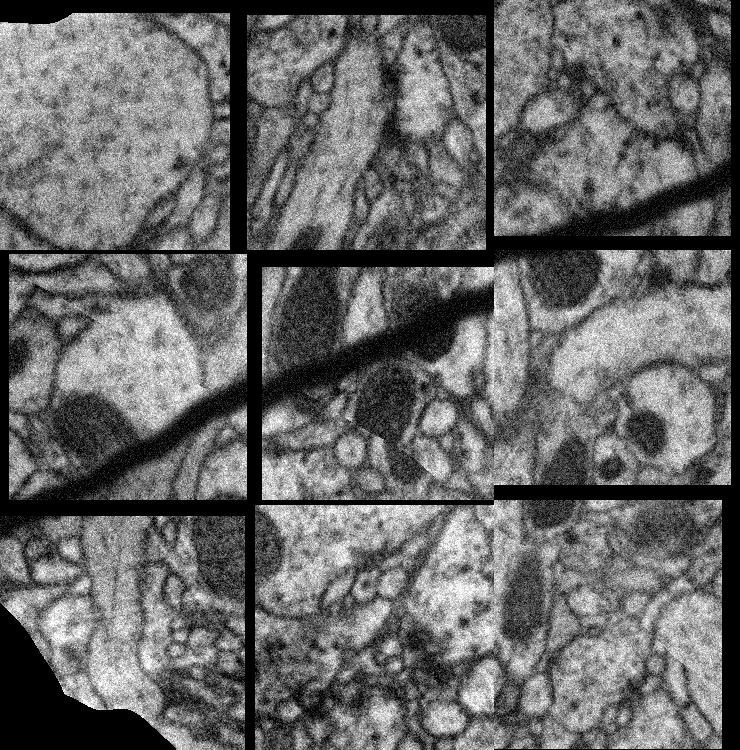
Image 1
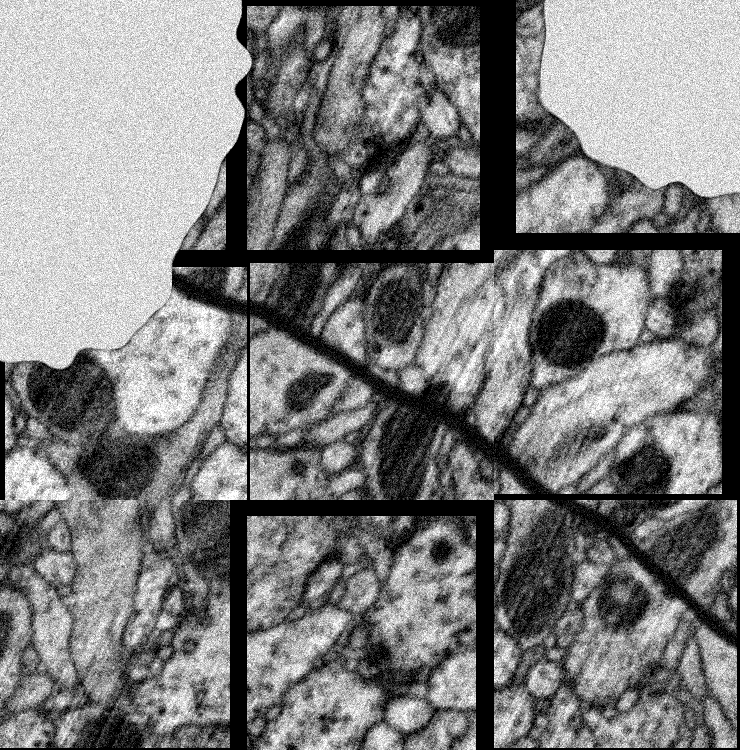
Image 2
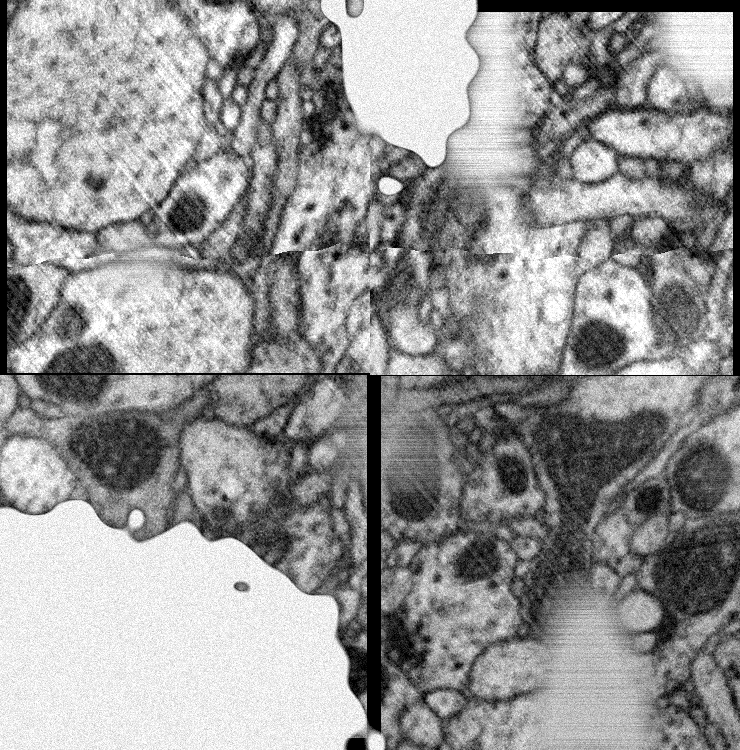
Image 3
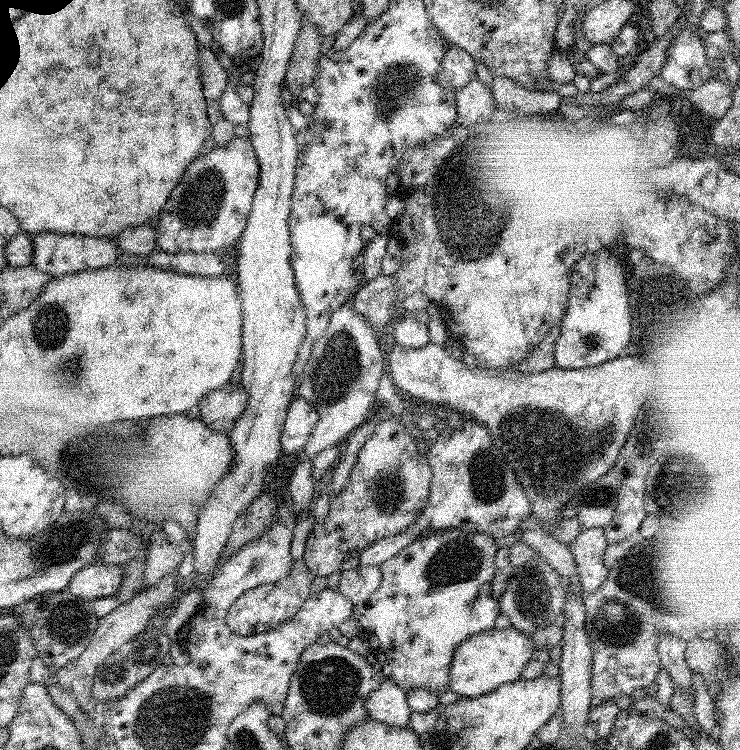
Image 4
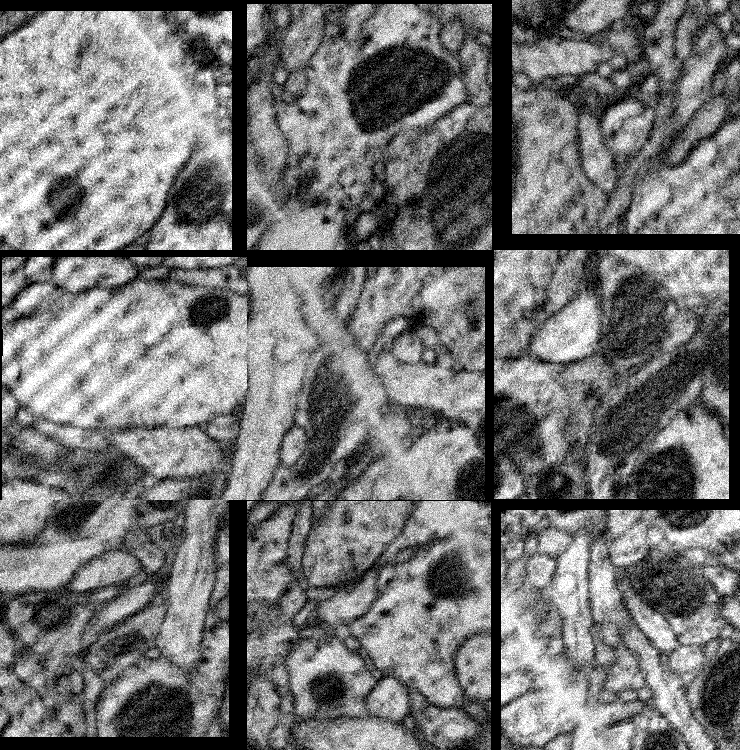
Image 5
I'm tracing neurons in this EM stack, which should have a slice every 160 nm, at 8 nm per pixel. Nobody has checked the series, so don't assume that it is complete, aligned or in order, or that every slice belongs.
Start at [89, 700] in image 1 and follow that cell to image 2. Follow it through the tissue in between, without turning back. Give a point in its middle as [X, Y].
[53, 626]

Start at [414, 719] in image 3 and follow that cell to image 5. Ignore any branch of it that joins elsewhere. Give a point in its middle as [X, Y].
[390, 700]

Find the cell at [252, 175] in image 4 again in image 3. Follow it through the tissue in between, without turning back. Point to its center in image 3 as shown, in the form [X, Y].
[208, 195]

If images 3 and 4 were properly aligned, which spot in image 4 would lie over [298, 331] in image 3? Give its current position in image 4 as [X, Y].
[277, 334]

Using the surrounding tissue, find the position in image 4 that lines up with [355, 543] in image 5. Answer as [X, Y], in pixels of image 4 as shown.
[353, 536]

